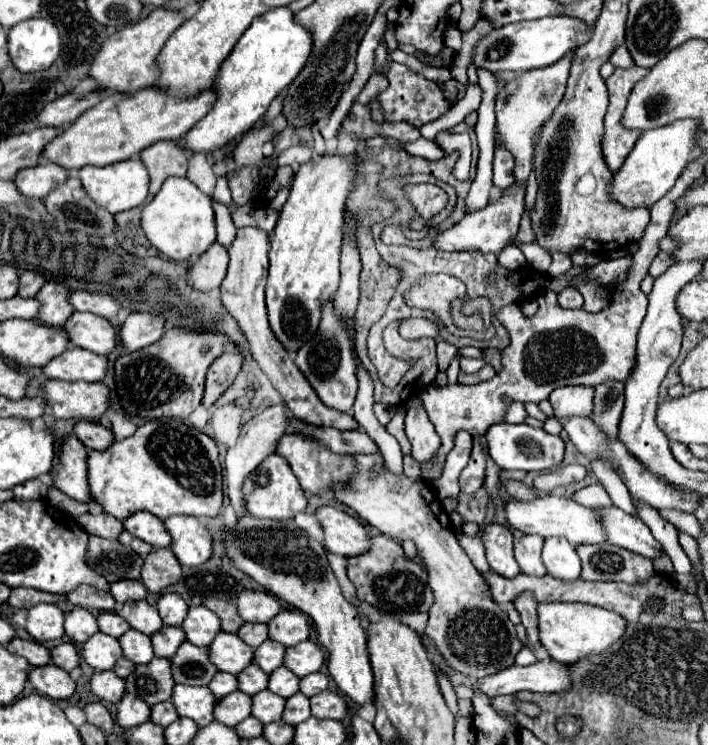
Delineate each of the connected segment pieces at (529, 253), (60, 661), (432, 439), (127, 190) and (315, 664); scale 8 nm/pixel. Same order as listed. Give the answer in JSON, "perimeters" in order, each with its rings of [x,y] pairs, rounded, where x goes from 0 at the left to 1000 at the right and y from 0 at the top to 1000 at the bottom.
{"perimeters":[[[[734,328],[734,336],[746,346],[746,357],[749,360],[754,360],[763,368],[771,368],[771,362],[774,362],[774,357],[780,352],[778,344],[774,344],[766,333],[757,333],[754,328]]],[[[93,862],[93,864],[79,867],[79,870],[73,872],[73,889],[79,889],[88,899],[102,902],[102,899],[110,897],[110,891],[113,891],[110,870],[107,870],[102,862]]],[[[596,545],[573,550],[573,585],[582,596],[582,615],[588,620],[607,617],[621,599],[621,588]]],[[[184,212],[175,217],[164,217],[155,223],[119,223],[110,228],[110,239],[116,244],[116,252],[121,255],[121,260],[147,282],[153,282],[155,287],[167,287],[184,279],[192,279],[198,274],[206,271],[209,263],[209,228],[203,226],[203,220],[198,220],[198,212]]],[[[429,859],[407,870],[407,883],[401,883],[401,894],[418,902],[418,907],[424,910],[441,902],[452,902],[455,891],[458,891],[458,872],[441,859]]]]}

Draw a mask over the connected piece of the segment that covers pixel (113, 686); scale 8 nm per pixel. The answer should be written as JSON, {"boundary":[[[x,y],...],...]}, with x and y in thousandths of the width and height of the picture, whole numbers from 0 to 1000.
{"boundary":[[[158,899],[155,902],[136,902],[130,907],[130,915],[127,915],[127,923],[130,929],[141,937],[141,940],[150,940],[150,942],[169,942],[172,934],[175,934],[175,913],[167,910]]]}

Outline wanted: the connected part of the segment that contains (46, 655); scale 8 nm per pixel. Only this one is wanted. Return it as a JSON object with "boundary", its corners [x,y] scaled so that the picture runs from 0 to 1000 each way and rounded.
{"boundary":[[[20,856],[11,867],[8,867],[17,878],[34,881],[45,894],[62,894],[71,889],[71,872],[48,859],[31,859],[31,856]]]}

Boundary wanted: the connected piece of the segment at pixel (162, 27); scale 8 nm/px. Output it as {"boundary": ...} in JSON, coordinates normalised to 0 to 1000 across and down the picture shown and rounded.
{"boundary":[[[220,11],[203,27],[198,27],[192,32],[184,32],[184,35],[175,35],[172,40],[155,46],[147,54],[138,72],[133,75],[130,89],[124,94],[124,102],[136,110],[136,121],[138,123],[150,123],[150,121],[158,121],[158,123],[195,123],[201,118],[209,118],[223,102],[223,91],[220,91],[223,70],[229,67],[229,62],[234,59],[240,46],[257,30],[260,27],[254,24],[251,16]]]}

